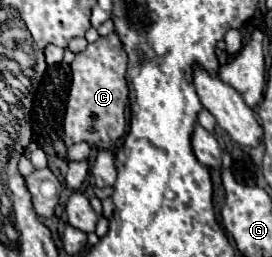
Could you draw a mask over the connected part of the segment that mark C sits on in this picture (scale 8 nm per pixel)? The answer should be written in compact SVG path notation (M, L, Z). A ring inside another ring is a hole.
M117 33L99 37L95 43L89 43L85 51L77 53L73 63L73 83L65 113L65 145L71 147L79 141L89 141L91 145L109 147L125 135L125 103L129 97L129 85L125 79L127 73L127 53Z

